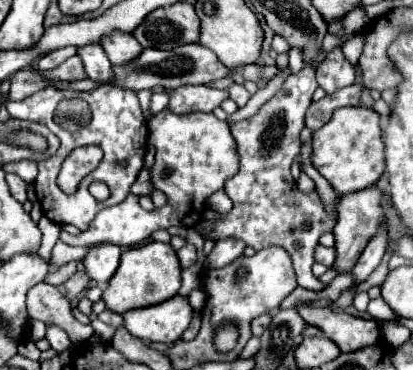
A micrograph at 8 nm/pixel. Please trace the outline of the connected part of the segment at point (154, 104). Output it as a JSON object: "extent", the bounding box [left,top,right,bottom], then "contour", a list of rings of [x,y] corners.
{"extent":[151,91,169,113],"contour":[[[167,91],[153,93],[153,97],[151,97],[151,113],[163,111],[167,107],[167,103],[169,103],[169,93]]]}

